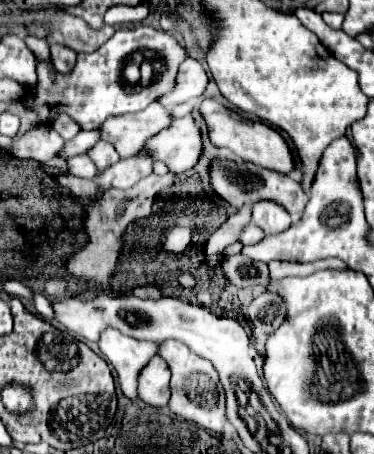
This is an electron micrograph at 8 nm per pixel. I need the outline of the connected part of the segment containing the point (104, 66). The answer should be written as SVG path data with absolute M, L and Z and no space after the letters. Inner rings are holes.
M134 26L134 28L120 28L116 34L96 52L90 54L78 54L74 72L68 76L62 76L58 72L50 72L44 62L38 62L38 86L28 90L28 94L22 98L28 108L32 108L44 124L50 124L58 114L72 116L82 130L96 130L108 116L122 116L122 114L134 114L144 110L148 104L158 100L160 96L168 94L170 88L176 84L178 66L188 58L188 52L184 46L178 44L178 40L154 26ZM138 50L152 50L164 60L162 74L152 80L148 88L142 88L140 84L128 86L128 82L122 76L124 64L132 52Z

